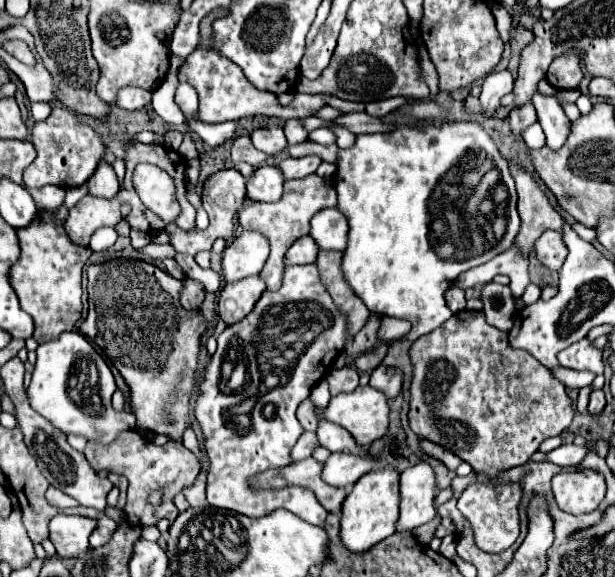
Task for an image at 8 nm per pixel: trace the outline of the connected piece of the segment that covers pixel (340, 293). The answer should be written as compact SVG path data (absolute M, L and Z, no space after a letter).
M320 252L320 256L316 258L316 266L320 272L320 280L326 286L328 294L332 296L336 308L340 308L340 312L346 314L348 318L348 336L356 336L364 324L368 322L368 308L364 308L364 304L354 296L354 292L350 290L350 286L346 284L342 270L340 270L340 262L342 262L342 252Z

